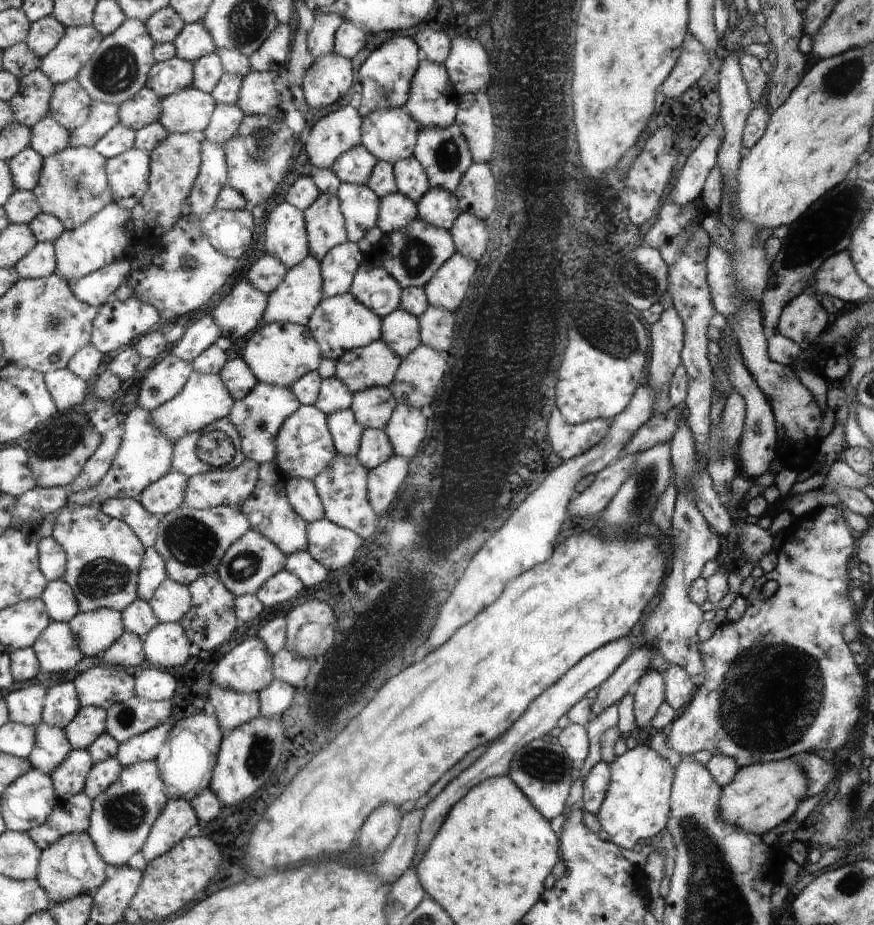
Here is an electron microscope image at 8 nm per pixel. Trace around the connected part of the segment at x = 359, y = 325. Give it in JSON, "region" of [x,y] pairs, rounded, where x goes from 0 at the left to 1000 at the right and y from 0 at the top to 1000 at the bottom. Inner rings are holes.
{"region":[[[402,316],[370,322],[356,339],[351,354],[356,356],[357,363],[364,369],[365,375],[370,377],[372,387],[383,390],[398,379],[416,376],[435,368],[438,359],[437,345],[434,341],[408,325]]]}

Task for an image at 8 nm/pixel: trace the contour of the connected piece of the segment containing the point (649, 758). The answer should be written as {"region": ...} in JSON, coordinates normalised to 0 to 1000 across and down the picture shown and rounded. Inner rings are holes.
{"region":[[[724,803],[715,815],[697,826],[697,831],[697,849],[682,882],[688,896],[698,904],[697,908],[721,919],[730,908],[748,906],[765,889],[768,871],[764,871],[764,863],[769,843],[772,843],[771,832],[746,808]]]}

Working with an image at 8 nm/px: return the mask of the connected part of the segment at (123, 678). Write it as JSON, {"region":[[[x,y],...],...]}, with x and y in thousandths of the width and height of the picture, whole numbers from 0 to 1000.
{"region":[[[135,720],[108,721],[86,735],[96,764],[126,768],[157,751],[157,732]]]}

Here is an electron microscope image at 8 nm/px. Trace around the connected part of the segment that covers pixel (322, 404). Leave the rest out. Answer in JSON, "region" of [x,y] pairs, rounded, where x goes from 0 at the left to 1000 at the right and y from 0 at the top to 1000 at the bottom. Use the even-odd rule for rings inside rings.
{"region":[[[387,408],[368,411],[368,421],[365,423],[364,435],[359,437],[373,450],[384,444],[396,444],[405,435],[405,426]]]}

